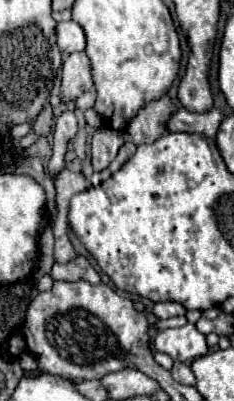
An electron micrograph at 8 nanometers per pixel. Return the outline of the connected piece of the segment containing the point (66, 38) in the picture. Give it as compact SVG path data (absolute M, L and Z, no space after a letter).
M69 20L69 22L59 22L57 24L57 44L61 52L67 56L77 50L85 50L85 32L83 28Z

